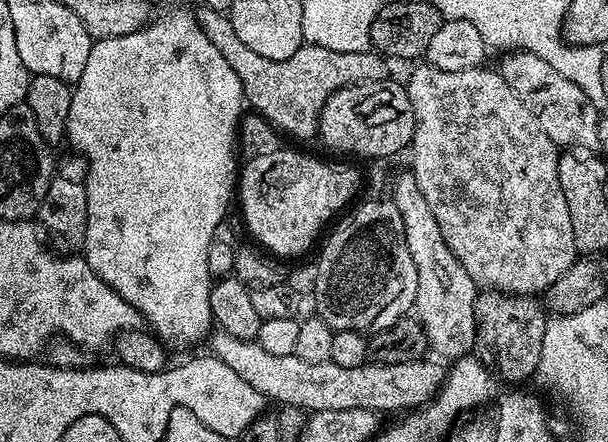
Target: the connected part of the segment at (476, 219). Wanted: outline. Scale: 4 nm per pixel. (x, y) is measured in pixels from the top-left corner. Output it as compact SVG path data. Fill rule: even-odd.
M426 62L420 63L411 72L411 77L405 80L405 87L409 94L409 102L413 102L413 110L415 111L415 137L412 138L409 145L409 153L411 152L410 171L415 173L417 178L417 186L421 186L421 194L425 194L425 202L429 202L429 210L433 210L433 218L437 218L437 226L441 226L441 238L445 238L445 242L449 246L449 250L453 250L453 254L461 262L461 266L465 266L465 270L469 274L469 278L473 278L473 282L483 290L494 290L497 292L511 292L514 296L535 296L536 294L546 293L549 286L553 286L553 282L557 282L557 278L561 278L561 274L565 274L565 270L569 270L569 266L573 266L573 262L577 258L575 251L575 243L573 242L573 222L569 218L569 206L565 206L565 194L561 190L561 178L557 176L557 166L559 165L559 153L561 151L558 144L554 144L549 138L549 134L545 134L545 130L541 130L541 126L537 126L537 118L533 118L533 114L529 114L525 102L521 102L521 98L517 98L517 94L513 94L513 86L509 86L509 82L505 82L505 78L494 67L480 66L478 68L470 68L469 70L437 70L432 64Z

